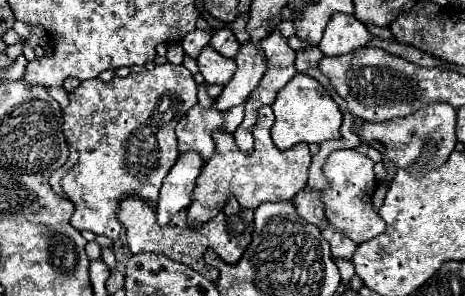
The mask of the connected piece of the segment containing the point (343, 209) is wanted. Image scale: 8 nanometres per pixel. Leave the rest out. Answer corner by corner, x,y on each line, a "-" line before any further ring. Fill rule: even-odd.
342,149
342,151
332,151
328,155
322,171
330,183
330,189
322,191
328,223
332,223
340,233
348,235
354,243
364,243
384,233
386,223
380,219
380,215
372,207
372,195
376,189
374,161
368,159
366,155
360,155
354,149

